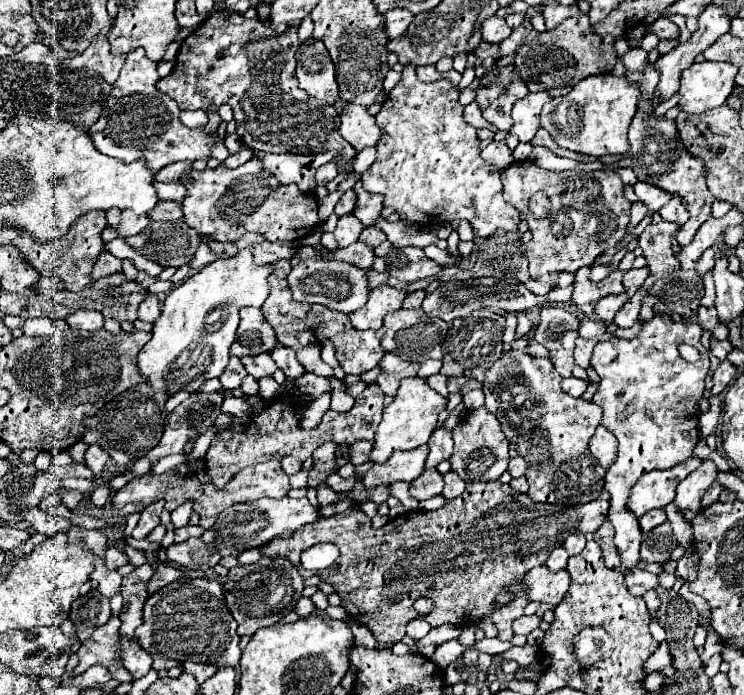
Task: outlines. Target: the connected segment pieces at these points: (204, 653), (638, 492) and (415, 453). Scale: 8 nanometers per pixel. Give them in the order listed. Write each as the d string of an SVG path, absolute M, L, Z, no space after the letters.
M180 579L150 595L144 605L144 623L140 625L138 643L150 655L160 653L176 661L196 661L212 665L238 665L240 647L236 619L230 615L222 585L216 579Z
M690 457L684 463L672 467L672 471L650 471L642 475L642 479L632 487L626 507L636 515L642 517L652 509L664 509L676 497L676 487L682 479L686 479L696 467L700 467L700 459Z
M420 445L410 451L394 451L386 463L374 463L362 483L368 489L380 483L396 483L396 481L414 481L422 471L428 455L428 445Z

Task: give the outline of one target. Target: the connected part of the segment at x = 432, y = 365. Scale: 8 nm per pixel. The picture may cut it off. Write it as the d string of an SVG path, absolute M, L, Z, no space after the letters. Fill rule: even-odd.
M424 361L422 365L420 365L420 371L418 371L418 377L430 377L430 375L436 375L436 373L440 373L440 367L442 367L442 361Z

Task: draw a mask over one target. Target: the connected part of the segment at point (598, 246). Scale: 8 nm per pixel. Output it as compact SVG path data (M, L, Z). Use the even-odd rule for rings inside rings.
M518 161L512 163L508 169L502 171L502 185L504 185L504 199L512 203L518 211L520 217L528 219L530 231L532 231L532 241L528 243L528 261L530 261L530 277L538 281L556 281L560 271L570 271L576 273L584 265L592 265L598 255L602 255L606 249L618 245L622 237L626 235L626 225L630 221L630 201L624 197L624 183L620 175L612 169L606 171L546 171L534 163ZM542 191L548 195L552 201L552 209L544 219L536 219L530 209L528 201L530 197Z

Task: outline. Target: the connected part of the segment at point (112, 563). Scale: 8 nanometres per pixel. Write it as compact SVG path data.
M108 547L104 559L106 559L108 569L118 569L118 567L128 563L128 555L122 549L116 549L116 547Z

